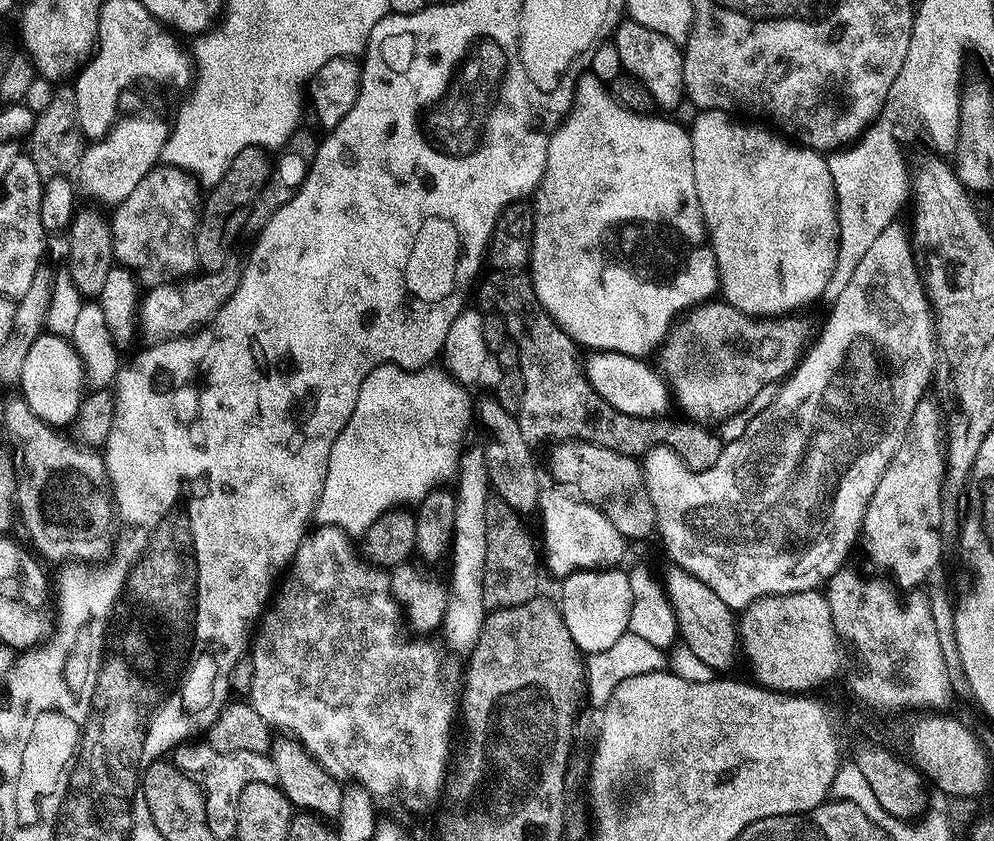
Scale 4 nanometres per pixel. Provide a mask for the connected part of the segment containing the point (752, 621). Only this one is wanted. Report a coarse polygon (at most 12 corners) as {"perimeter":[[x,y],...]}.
{"perimeter":[[823,591],[738,616],[755,683],[812,694],[844,668]]}

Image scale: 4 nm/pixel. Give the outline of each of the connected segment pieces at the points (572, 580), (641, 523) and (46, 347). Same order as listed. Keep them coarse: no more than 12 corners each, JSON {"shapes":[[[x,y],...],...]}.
{"shapes":[[[627,573],[563,577],[558,607],[581,653],[627,633]],[[583,441],[552,450],[552,480],[624,536],[656,532],[639,459]],[[42,334],[18,381],[43,424],[71,425],[85,379],[65,337]]]}

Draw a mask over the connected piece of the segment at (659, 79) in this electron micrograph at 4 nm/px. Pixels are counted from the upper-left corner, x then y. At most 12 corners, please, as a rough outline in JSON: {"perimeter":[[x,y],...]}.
{"perimeter":[[621,19],[620,67],[657,109],[686,96],[681,45]]}

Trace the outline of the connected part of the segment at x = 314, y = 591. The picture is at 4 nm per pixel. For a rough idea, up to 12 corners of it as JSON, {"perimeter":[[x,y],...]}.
{"perimeter":[[349,533],[298,546],[248,703],[333,781],[429,794],[462,684]]}

